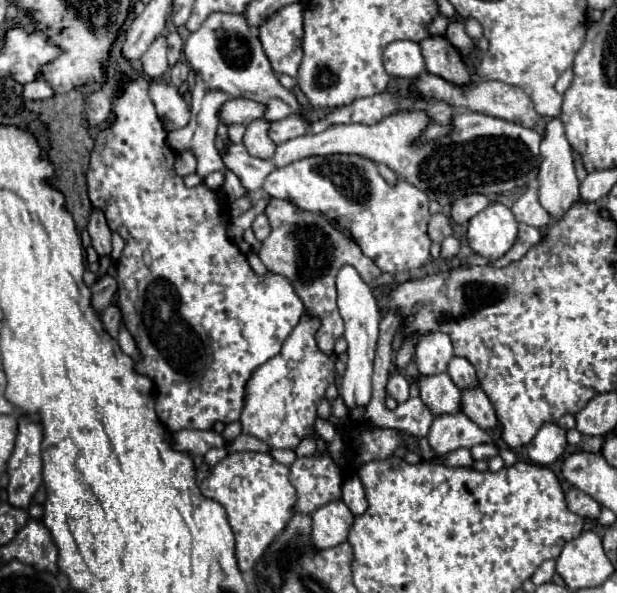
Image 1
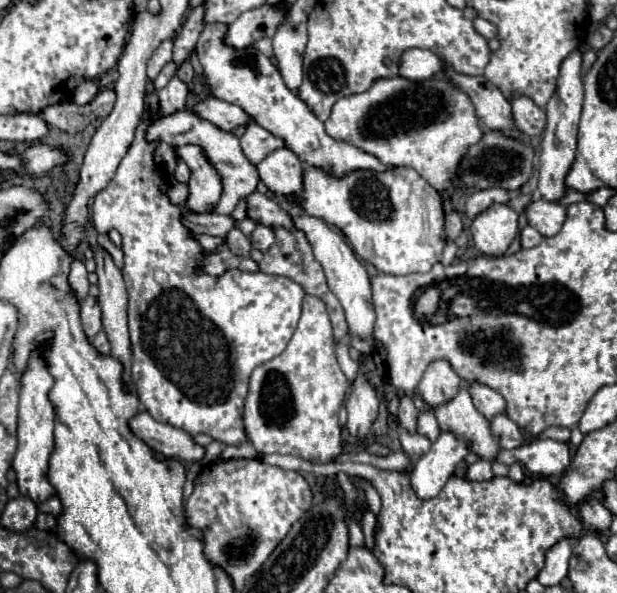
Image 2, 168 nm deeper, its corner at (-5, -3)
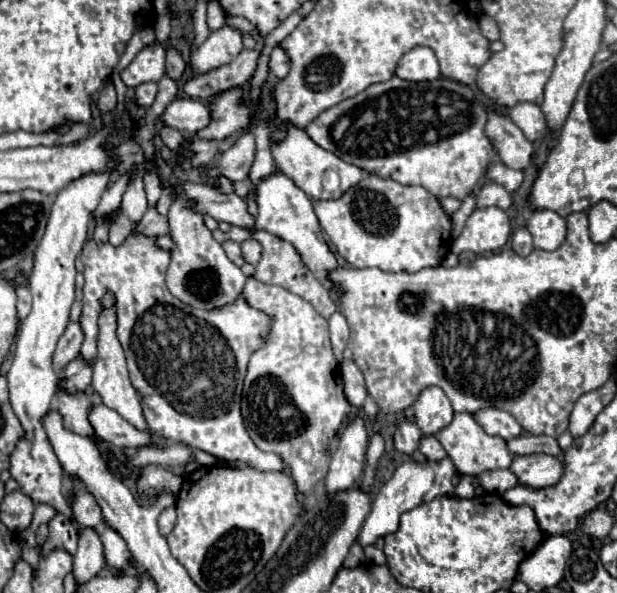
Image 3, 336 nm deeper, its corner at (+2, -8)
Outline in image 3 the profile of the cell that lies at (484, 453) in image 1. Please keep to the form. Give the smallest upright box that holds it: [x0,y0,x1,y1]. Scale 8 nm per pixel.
[511,454,563,488]

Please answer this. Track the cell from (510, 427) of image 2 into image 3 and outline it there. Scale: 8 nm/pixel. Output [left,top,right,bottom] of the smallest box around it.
[507,434,561,456]

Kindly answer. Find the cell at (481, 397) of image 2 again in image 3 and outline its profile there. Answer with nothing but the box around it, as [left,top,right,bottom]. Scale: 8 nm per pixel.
[475,408,523,440]

